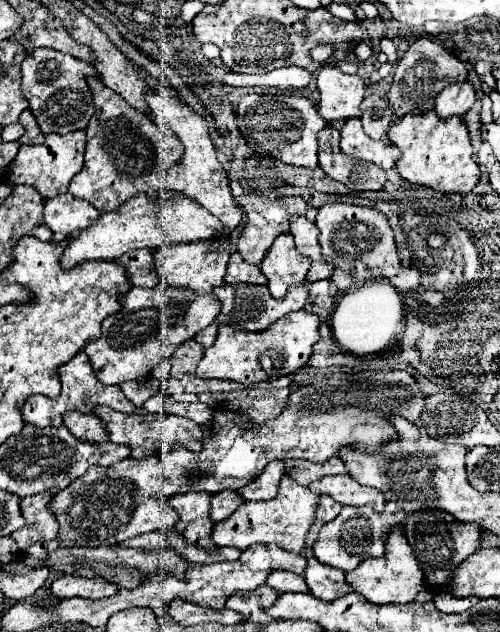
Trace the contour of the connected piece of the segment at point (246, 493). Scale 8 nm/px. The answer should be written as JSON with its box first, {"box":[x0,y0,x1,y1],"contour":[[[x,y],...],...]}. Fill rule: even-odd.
{"box":[237,463,285,501],"contour":[[[269,463],[263,473],[255,479],[255,483],[249,483],[245,487],[241,487],[237,493],[245,499],[245,501],[269,501],[277,495],[279,489],[279,479],[285,473],[285,465],[283,463]]]}

